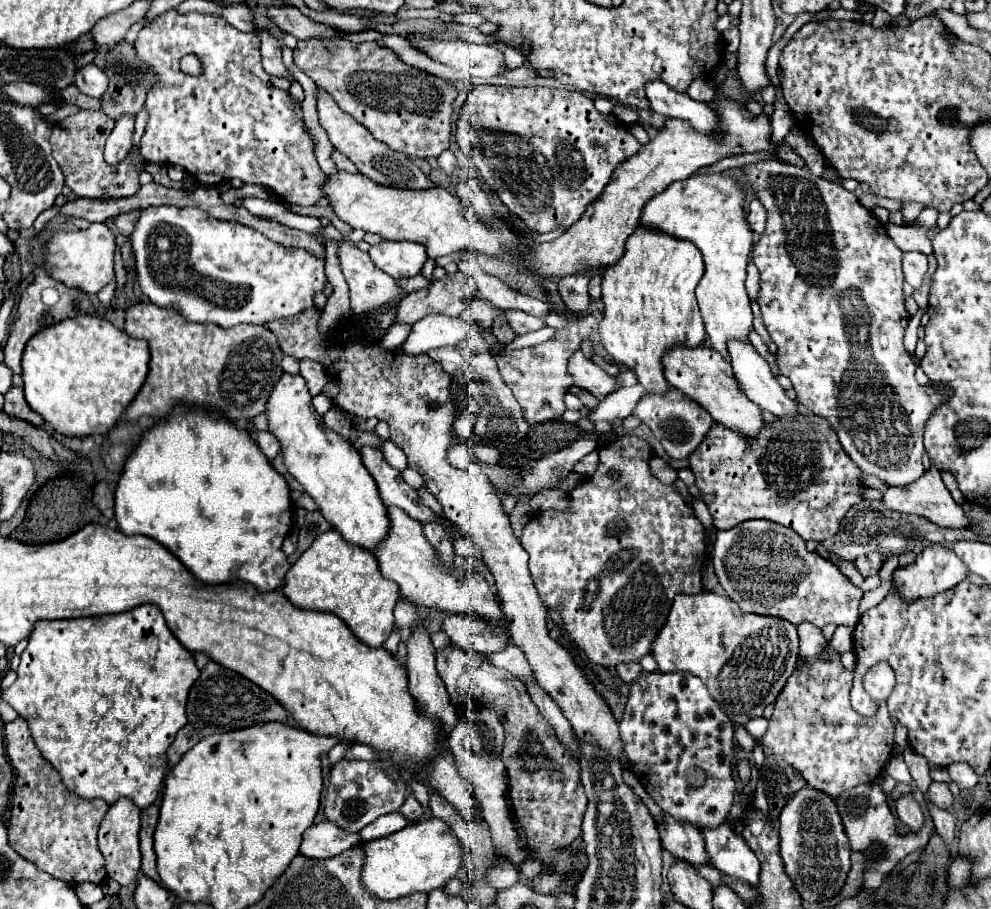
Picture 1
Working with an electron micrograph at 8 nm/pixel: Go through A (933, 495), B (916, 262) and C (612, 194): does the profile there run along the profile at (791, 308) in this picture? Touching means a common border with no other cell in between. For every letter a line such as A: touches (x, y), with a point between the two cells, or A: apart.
A: touches (907, 484)
B: touches (901, 267)
C: touches (789, 163)

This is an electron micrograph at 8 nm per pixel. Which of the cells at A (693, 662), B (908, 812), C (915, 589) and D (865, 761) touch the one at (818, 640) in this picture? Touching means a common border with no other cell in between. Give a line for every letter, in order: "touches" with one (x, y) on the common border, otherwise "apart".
A: touches (798, 641)
B: apart
C: apart
D: touches (813, 656)

